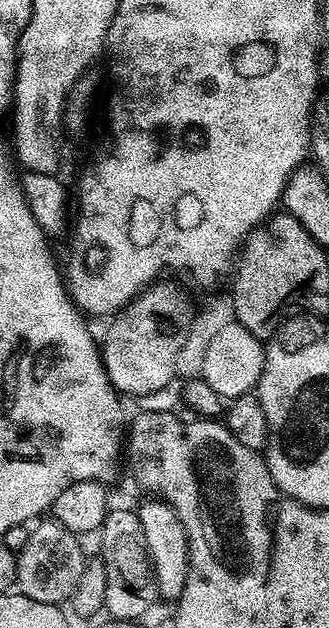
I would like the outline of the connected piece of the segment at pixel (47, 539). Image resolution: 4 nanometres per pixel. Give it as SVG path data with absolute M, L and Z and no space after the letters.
M47 520L39 521L31 529L28 544L17 551L18 556L18 585L17 593L28 596L28 600L40 600L53 606L73 599L74 590L80 584L80 576L86 570L87 555L82 554L79 535L73 534L64 524Z

